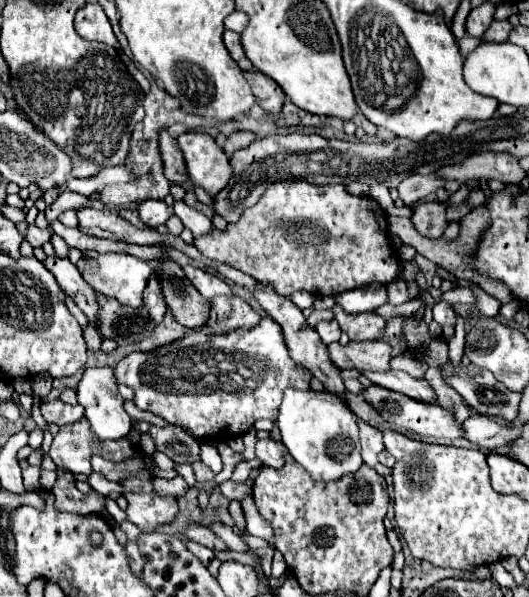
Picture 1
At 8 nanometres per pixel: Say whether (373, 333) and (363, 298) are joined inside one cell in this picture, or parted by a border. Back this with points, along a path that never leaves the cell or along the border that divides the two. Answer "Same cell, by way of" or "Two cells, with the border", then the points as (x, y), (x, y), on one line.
Two cells, with the border (336, 303), (339, 303), (342, 306), (342, 309), (344, 309), (344, 311), (347, 311), (351, 314), (377, 311)

